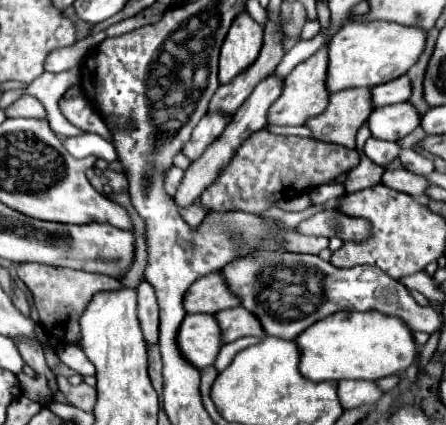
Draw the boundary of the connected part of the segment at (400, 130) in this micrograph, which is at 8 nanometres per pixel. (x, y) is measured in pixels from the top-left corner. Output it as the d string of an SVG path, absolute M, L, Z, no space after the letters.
M405 101L399 105L373 109L371 117L367 119L367 125L375 139L399 141L419 125L419 115L415 107Z

